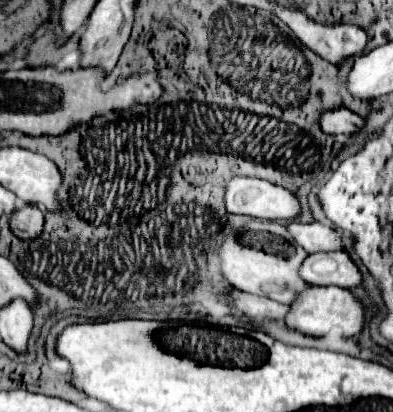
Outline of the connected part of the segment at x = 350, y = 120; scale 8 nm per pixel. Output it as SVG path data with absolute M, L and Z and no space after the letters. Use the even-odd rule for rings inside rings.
M338 108L338 110L330 110L330 112L322 114L320 126L326 134L350 136L350 134L360 132L366 126L366 120L348 108Z

